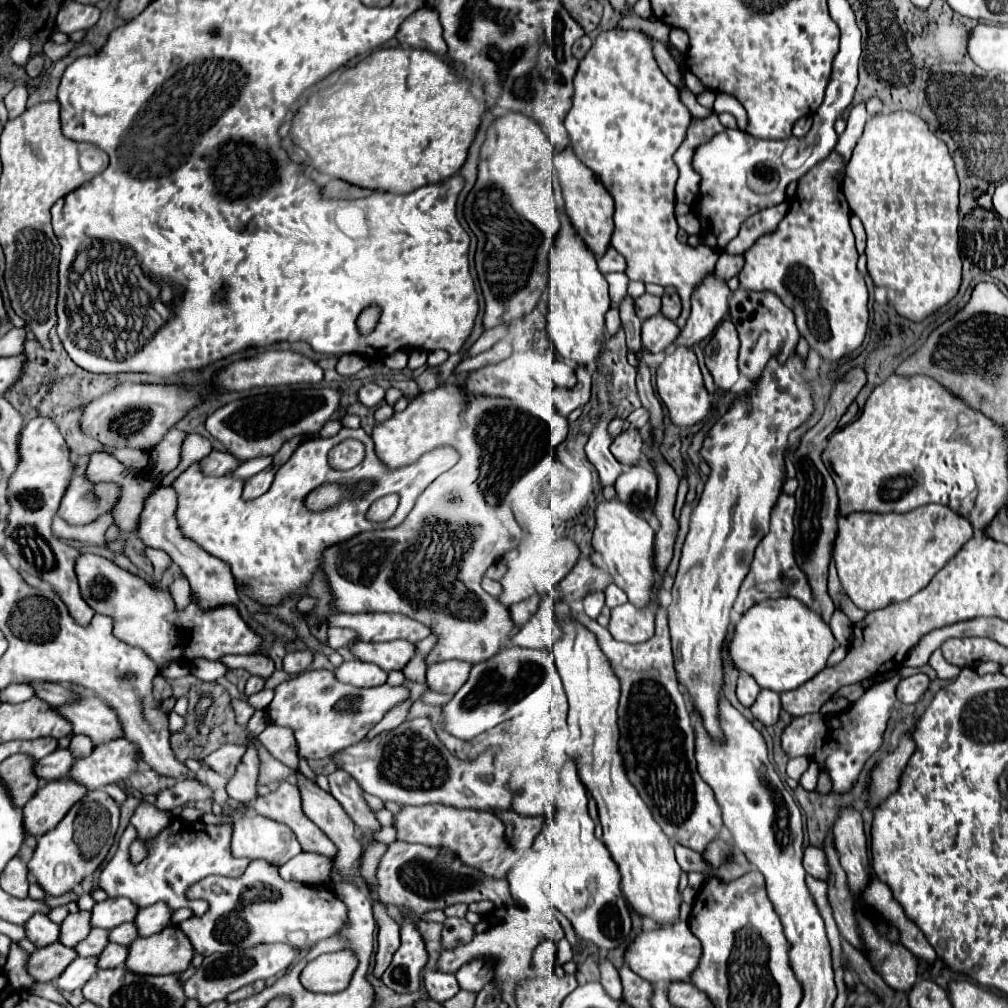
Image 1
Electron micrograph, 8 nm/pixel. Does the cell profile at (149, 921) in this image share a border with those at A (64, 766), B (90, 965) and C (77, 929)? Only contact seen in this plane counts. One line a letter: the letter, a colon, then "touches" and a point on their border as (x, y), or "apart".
A: apart
B: apart
C: apart

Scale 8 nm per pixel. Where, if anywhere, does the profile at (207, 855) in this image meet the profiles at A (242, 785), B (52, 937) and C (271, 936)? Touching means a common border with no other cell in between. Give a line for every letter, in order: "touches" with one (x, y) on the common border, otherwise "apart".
A: apart
B: apart
C: touches (215, 875)

